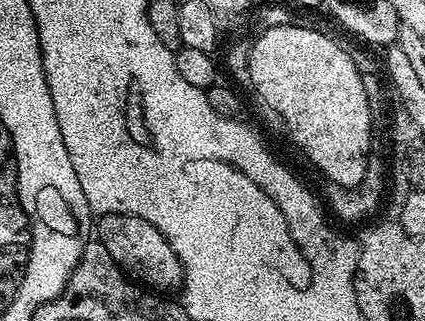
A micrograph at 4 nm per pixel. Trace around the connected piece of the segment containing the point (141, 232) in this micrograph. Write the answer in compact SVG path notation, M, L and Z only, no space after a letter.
M112 212L96 221L95 236L103 246L107 246L121 271L146 289L161 290L157 288L173 288L182 283L183 269L175 250L171 250L167 238L163 238L151 222L138 216L128 216L126 212Z

